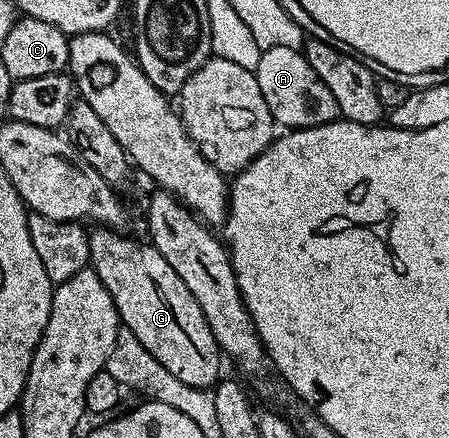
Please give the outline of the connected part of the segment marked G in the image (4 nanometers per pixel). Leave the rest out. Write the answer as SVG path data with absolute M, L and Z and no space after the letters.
M94 227L88 233L88 251L90 252L90 265L96 271L100 283L112 295L112 303L118 312L119 322L124 326L125 332L130 333L152 354L157 361L180 383L188 383L188 387L209 390L211 387L218 385L222 373L223 354L218 348L216 339L212 335L212 327L208 327L208 319L196 303L192 291L184 287L184 279L172 271L168 259L156 251L153 243L147 243L145 240L133 241L130 237L125 237L125 232L107 229L105 227Z

